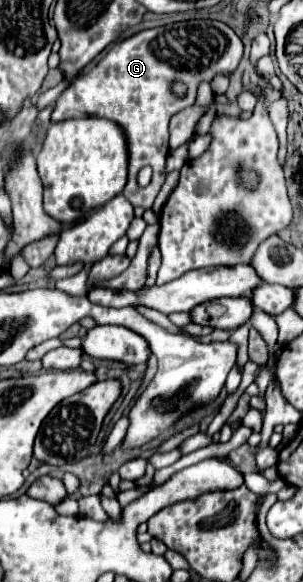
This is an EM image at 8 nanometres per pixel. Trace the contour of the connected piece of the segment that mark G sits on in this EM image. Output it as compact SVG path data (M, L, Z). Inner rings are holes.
M191 19L155 29L139 31L111 47L111 51L87 73L81 73L57 97L51 121L71 117L103 117L115 121L127 141L129 177L123 195L133 207L151 209L161 185L165 183L165 159L169 153L169 119L195 103L201 81L211 81L217 73L233 73L243 57L243 43L231 27L211 19ZM183 81L187 95L177 99L171 93L171 83ZM149 165L153 177L149 187L137 185L137 173Z

